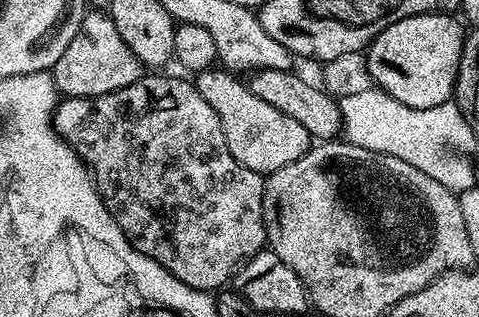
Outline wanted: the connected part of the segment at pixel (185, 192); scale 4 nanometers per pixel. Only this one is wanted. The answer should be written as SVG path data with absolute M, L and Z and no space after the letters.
M150 72L138 78L132 84L120 88L116 92L108 92L91 98L67 98L63 97L54 108L54 130L64 139L70 147L77 152L78 157L86 163L98 188L99 196L104 200L108 212L118 222L119 228L126 233L126 238L144 256L156 260L176 280L188 284L197 290L218 292L227 285L230 277L235 277L236 271L247 260L259 254L268 242L268 226L266 230L266 210L268 211L268 199L264 193L263 175L252 172L252 168L244 168L232 152L228 152L228 144L224 140L224 128L220 124L220 116L204 96L200 96L197 85L193 81L185 82L182 78L169 78L166 72Z

